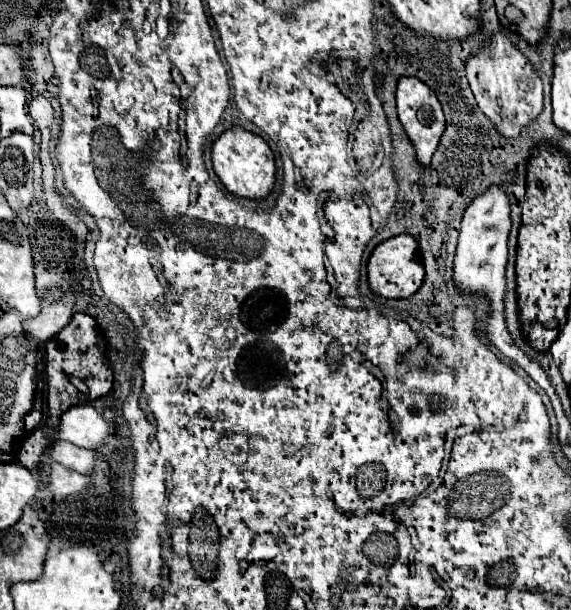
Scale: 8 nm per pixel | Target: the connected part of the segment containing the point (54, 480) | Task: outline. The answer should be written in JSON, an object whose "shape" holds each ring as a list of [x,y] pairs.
{"shape":[[[52,462],[48,466],[48,480],[46,482],[48,482],[48,488],[52,490],[52,494],[64,498],[64,496],[76,496],[82,488],[86,488],[88,476],[68,470],[58,462]]]}

